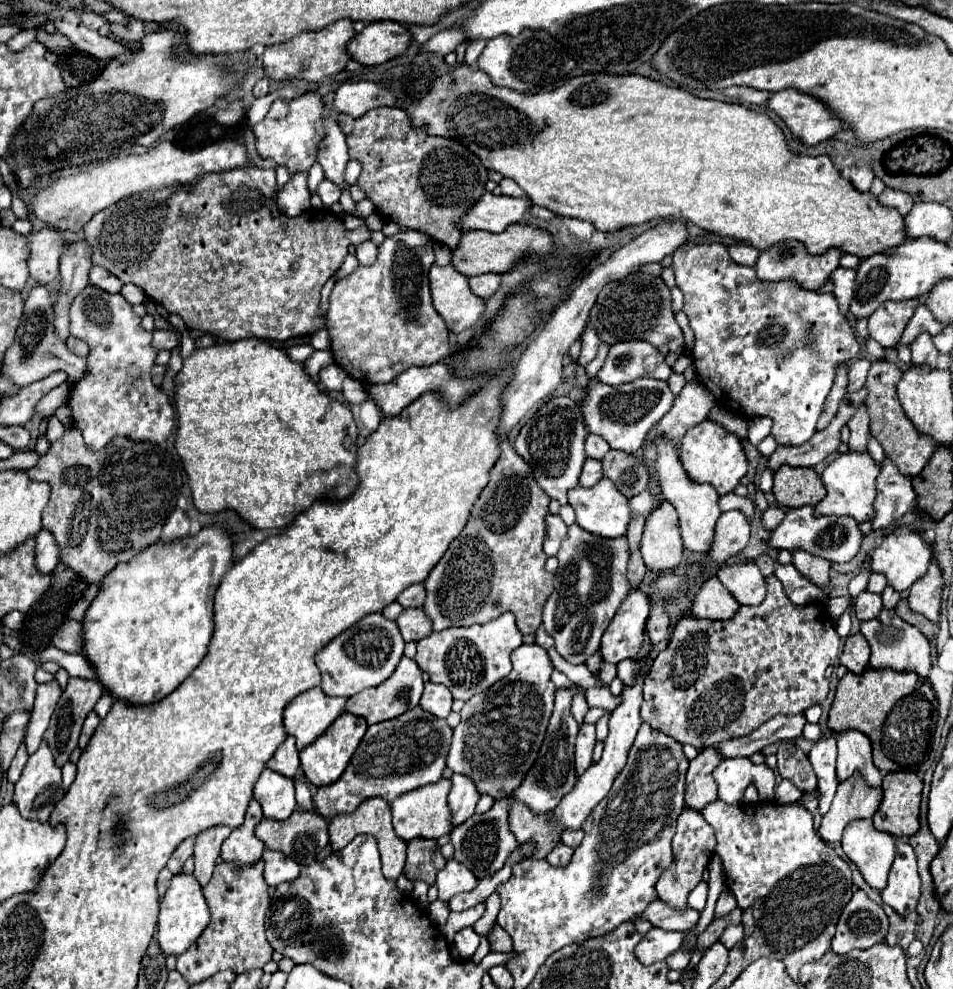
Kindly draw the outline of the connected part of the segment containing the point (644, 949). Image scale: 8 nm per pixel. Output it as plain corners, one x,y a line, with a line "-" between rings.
653,927
635,947
635,957
643,965
651,965
651,963
667,959
673,951
681,947
681,943
683,943
683,933

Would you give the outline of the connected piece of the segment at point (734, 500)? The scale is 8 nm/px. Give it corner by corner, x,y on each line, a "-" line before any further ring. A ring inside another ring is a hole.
727,493
727,495
723,495
721,499
719,499
719,507
723,509
723,511
731,511
731,509
741,509
745,515
747,515
747,519
751,519
751,515
753,515
753,503
747,499
747,497
739,497
739,495
735,495
735,493

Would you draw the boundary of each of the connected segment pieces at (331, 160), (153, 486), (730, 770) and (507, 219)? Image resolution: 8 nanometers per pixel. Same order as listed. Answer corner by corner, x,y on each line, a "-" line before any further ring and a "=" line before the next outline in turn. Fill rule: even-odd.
325,119
325,129
325,141
321,141
317,163
323,167
325,179
333,181
341,191
345,191
349,189
349,183
345,181
345,167
349,161
345,135
333,119
=
63,405
55,409
53,415
65,423
67,431
63,439
49,447
45,457
41,457
35,467
27,469
27,475
35,477
35,481
45,481
51,485
51,499
43,511
43,529
55,537
59,561
71,567
83,581
99,583
103,575
115,569
117,563
133,559
139,551
159,541
165,517
177,507
181,467
161,445
133,443
125,437
115,437
107,449
101,451
85,449
81,433
77,433
77,429
71,425
69,407
=
747,757
725,759
715,767
713,777
719,785
719,799
729,805
739,805
743,801
743,793
749,783
757,785
761,803
771,804
775,799
773,769
765,763
753,765
=
483,193
479,201
459,219
459,227
465,231
483,229
491,233
501,233
511,223
519,223
527,217
529,211
527,197
507,197

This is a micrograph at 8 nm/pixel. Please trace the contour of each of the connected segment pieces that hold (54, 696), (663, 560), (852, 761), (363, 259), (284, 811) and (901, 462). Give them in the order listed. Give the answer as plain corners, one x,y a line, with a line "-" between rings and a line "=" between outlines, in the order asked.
57,681
51,683
43,683
37,687
37,697
35,697
35,707
31,713
31,721
27,727
27,735
25,735
25,745
27,745
27,753
35,753
35,749
39,747
39,743
43,741
43,733
49,727
49,719
55,711
55,705
61,697
61,687
57,685
=
663,501
645,523
641,539
641,555
647,569
665,571
681,563
683,539
679,533
679,517
669,501
=
861,731
837,733
837,779
843,783
851,775
859,773
869,787
881,787
881,773
871,759
871,741
=
373,241
361,243
361,245
357,247
357,251
355,251
355,257
359,259
361,265
371,265
371,263
375,263
375,259
377,259
377,245
375,245
=
265,769
255,783
255,799
263,807
267,819
287,819
295,809
295,789
293,779
=
875,361
869,369
869,377
867,377
867,389
869,389
869,397
865,401
869,419
871,419
871,435
881,443
881,447
885,449
885,455
897,465
897,469
907,475
907,477
915,477
925,463
929,461
929,457
933,455
933,451
937,449
937,445
917,433
917,429
913,427
913,423
907,419
907,415
901,409
901,403
897,399
897,383
901,379
901,369
895,363
889,361

